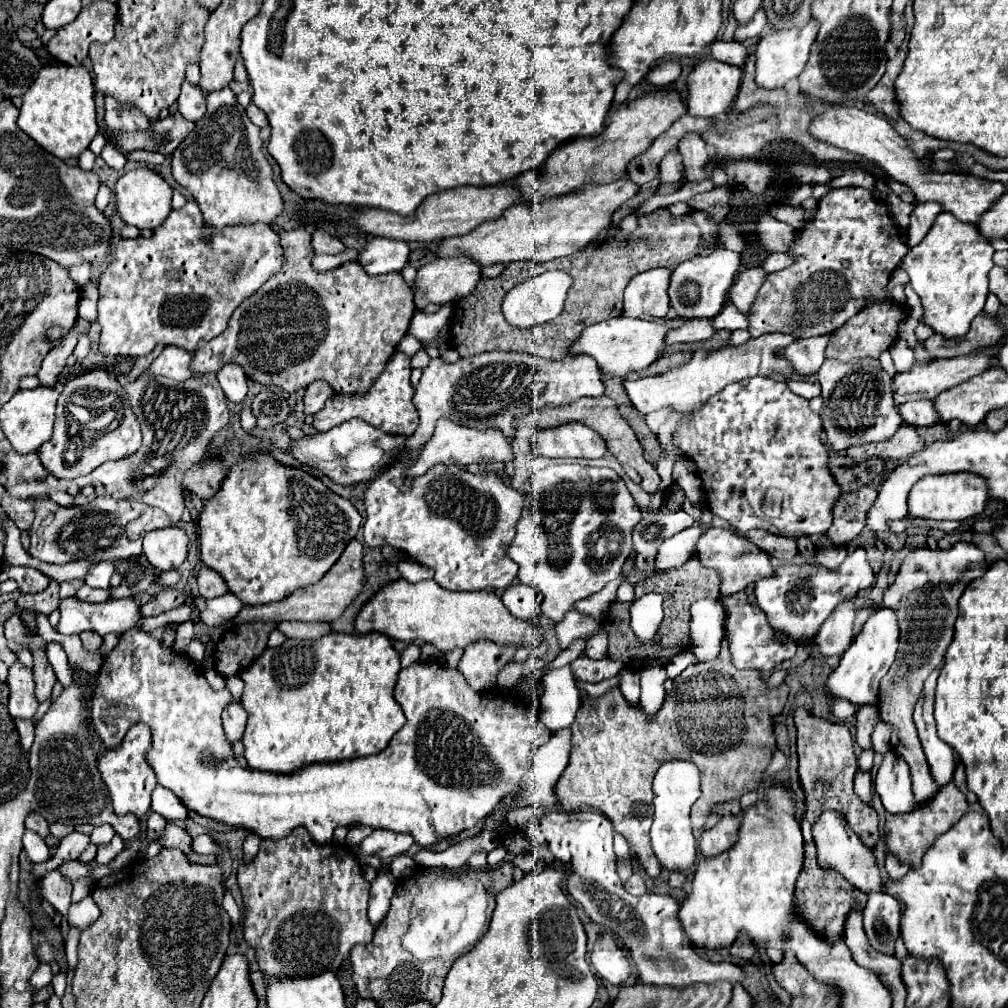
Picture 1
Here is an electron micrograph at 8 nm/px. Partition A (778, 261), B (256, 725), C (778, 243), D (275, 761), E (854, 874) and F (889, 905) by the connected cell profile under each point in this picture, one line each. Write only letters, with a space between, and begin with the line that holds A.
A
B D
C
E
F

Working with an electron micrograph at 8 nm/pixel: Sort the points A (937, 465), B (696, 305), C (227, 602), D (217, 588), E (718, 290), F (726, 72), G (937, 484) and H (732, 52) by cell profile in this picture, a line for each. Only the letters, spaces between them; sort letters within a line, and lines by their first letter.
A
B E
C
D
F
G
H

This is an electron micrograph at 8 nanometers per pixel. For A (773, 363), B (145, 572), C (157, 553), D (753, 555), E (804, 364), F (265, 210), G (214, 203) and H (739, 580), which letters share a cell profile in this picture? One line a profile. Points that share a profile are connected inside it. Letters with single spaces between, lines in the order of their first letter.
A
B
C
D H
E
F G

